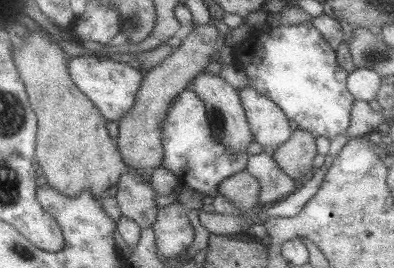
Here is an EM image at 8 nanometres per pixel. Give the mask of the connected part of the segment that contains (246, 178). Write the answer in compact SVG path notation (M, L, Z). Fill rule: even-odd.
M247 170L232 174L222 181L219 192L238 208L238 212L251 213L260 204L260 182Z

